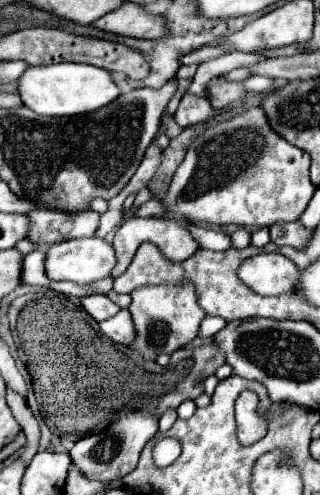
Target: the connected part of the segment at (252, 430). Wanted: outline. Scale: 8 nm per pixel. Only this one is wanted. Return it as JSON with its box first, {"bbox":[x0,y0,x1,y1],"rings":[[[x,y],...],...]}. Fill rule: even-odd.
{"bbox":[235,390,267,446],"rings":[[[247,390],[241,392],[235,402],[237,438],[244,446],[261,440],[267,434],[267,420],[257,414],[257,402],[259,402],[257,394]]]}

